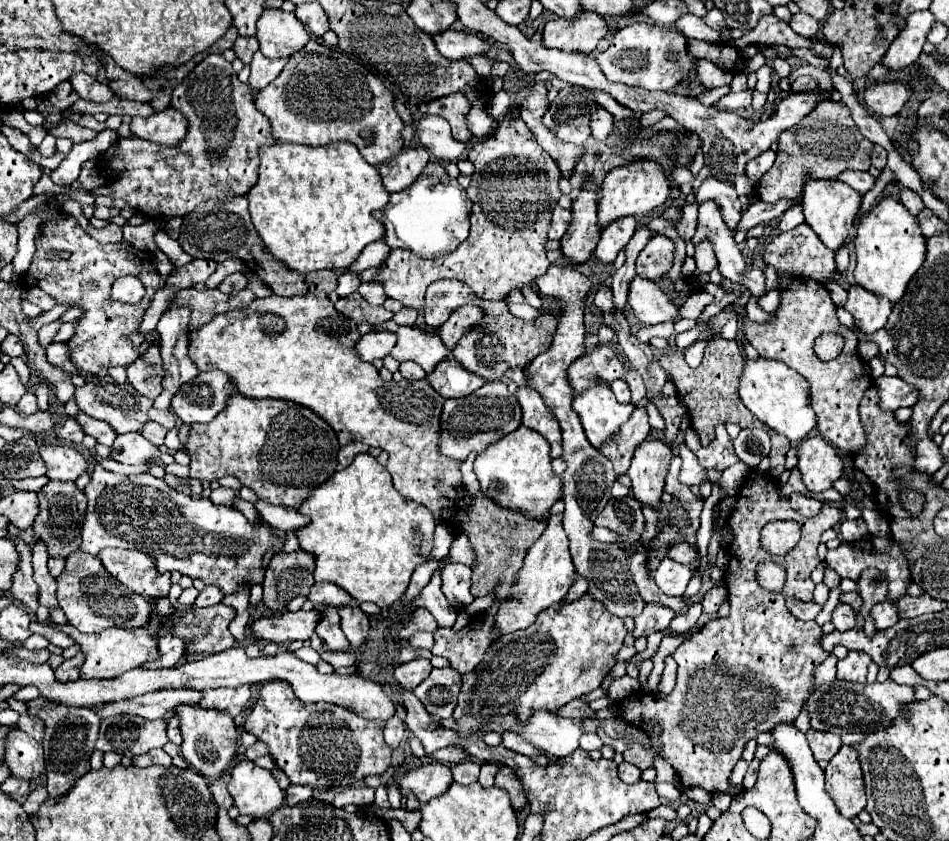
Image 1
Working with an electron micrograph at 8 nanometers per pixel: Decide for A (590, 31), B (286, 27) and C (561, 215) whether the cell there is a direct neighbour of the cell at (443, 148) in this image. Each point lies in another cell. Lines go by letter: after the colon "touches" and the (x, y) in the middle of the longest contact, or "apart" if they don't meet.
A: apart
B: apart
C: apart

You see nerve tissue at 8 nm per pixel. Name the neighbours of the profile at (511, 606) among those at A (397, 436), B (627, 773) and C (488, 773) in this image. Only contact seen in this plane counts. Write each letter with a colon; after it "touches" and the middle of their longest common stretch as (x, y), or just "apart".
A: touches (522, 561)
B: apart
C: apart

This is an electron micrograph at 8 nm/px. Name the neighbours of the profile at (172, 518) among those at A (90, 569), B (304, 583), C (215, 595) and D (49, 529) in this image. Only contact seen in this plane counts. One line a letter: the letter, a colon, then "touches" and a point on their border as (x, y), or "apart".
A: touches (87, 552)
B: touches (264, 575)
C: touches (216, 586)
D: touches (84, 518)

